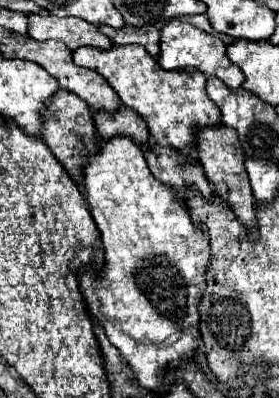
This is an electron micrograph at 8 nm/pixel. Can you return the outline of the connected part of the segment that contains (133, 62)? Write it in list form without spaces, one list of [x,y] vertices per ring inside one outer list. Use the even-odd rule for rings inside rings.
[[[112,45],[106,51],[80,47],[74,51],[74,63],[104,75],[110,87],[118,93],[120,101],[142,115],[158,145],[180,149],[188,157],[194,153],[194,131],[204,125],[218,125],[220,121],[218,107],[214,107],[214,101],[208,99],[206,75],[202,71],[166,71],[144,47]]]

